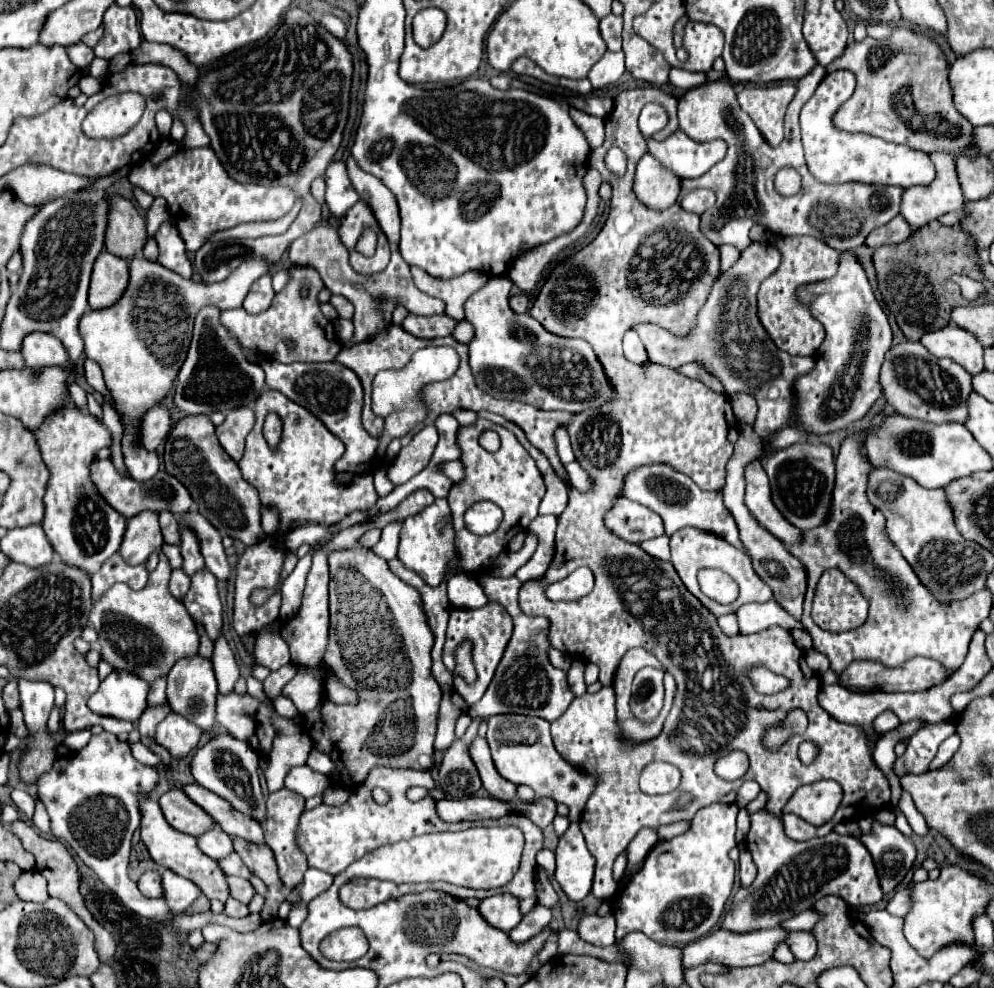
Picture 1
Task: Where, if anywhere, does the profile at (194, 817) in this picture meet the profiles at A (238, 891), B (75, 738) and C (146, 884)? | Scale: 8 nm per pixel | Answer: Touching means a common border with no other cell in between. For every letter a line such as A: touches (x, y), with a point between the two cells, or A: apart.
A: apart
B: apart
C: apart

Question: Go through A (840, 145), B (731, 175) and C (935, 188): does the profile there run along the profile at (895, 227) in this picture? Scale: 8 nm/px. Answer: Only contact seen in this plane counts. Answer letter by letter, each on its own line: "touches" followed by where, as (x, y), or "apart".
A: apart
B: touches (879, 226)
C: touches (905, 221)

